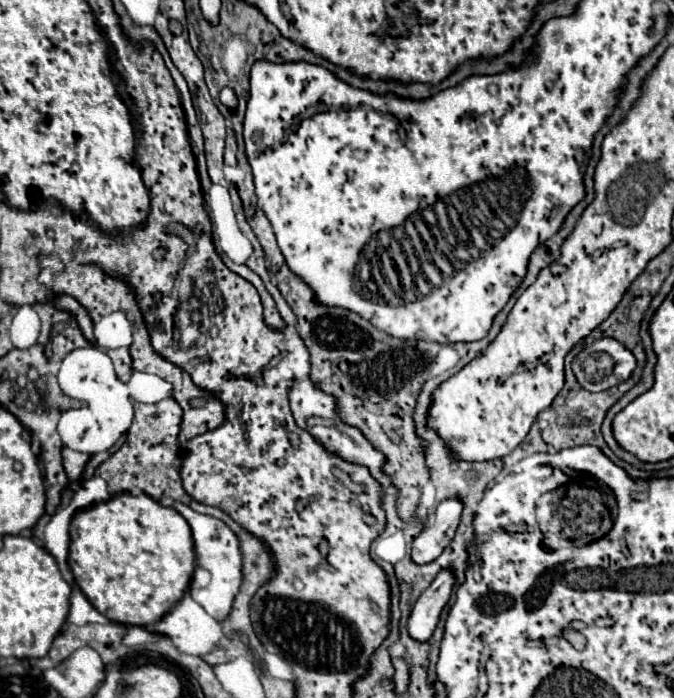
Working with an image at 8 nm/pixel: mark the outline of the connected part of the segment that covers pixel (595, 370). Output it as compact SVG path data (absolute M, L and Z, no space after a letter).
M613 338L595 340L573 360L579 384L589 392L603 392L619 386L633 376L637 360L631 350Z

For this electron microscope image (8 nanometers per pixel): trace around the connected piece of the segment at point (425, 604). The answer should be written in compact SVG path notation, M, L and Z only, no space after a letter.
M443 568L437 578L433 580L433 584L419 596L419 600L413 606L413 612L409 616L409 634L415 640L429 640L429 636L433 634L437 622L439 622L439 614L443 610L443 606L449 602L453 584L455 584L455 572L453 568Z

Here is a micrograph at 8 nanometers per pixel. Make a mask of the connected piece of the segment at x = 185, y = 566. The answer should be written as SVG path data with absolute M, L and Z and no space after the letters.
M117 494L107 502L99 502L87 510L75 512L71 522L69 566L83 594L111 622L123 626L149 626L169 614L169 610L189 588L195 570L191 528L177 510L161 506L147 494Z

